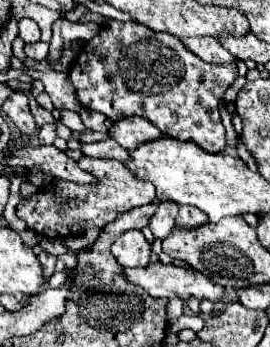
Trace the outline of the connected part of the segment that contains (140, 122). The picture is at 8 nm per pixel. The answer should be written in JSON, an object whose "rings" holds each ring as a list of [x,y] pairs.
{"rings":[[[127,117],[115,121],[109,133],[111,139],[115,139],[127,151],[135,151],[139,143],[149,143],[151,139],[163,139],[163,133],[143,117]]]}

